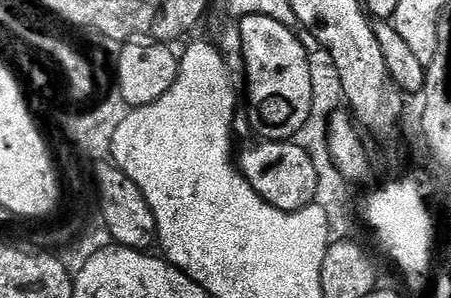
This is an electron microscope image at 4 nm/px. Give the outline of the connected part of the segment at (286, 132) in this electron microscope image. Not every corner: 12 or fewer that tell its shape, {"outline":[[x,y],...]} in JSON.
{"outline":[[240,20],[250,124],[293,141],[313,102],[295,29]]}

